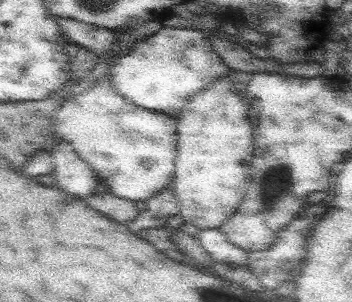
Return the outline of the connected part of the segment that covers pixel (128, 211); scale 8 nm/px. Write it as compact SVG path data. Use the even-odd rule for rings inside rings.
M108 189L107 193L93 194L86 201L91 208L99 210L119 224L128 225L140 213L135 202L121 198Z

